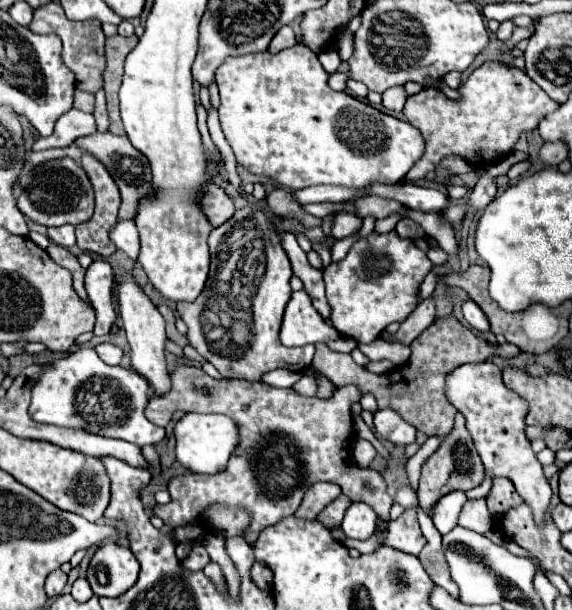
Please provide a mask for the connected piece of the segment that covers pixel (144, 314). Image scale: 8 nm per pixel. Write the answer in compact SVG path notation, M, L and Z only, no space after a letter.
M124 275L122 281L118 283L116 289L118 295L118 305L120 305L120 317L124 321L124 331L130 343L130 355L128 355L128 369L136 371L142 375L148 385L152 395L166 395L170 391L170 371L166 367L166 357L164 357L164 343L166 343L166 331L164 331L164 319L158 313L158 309L152 305L152 301L144 295L142 287L134 281L132 275Z

